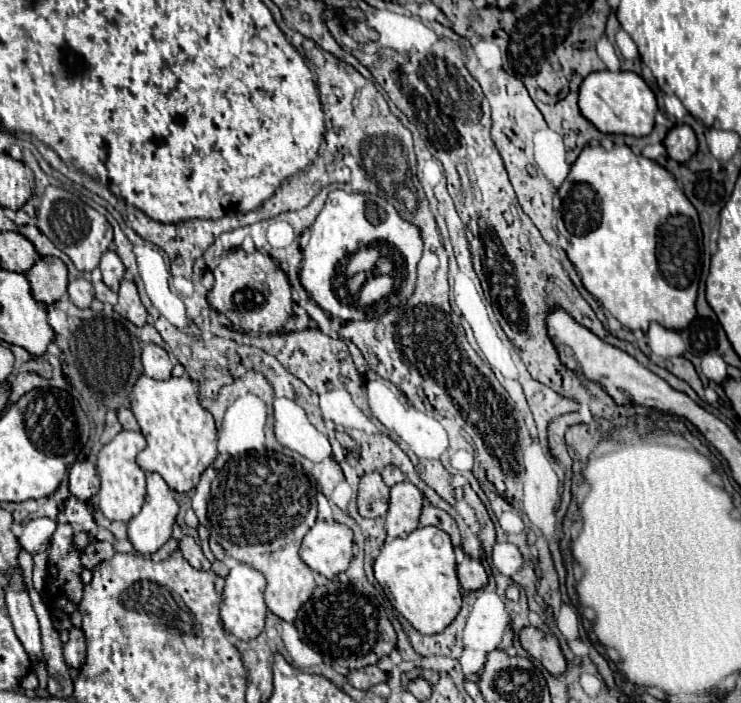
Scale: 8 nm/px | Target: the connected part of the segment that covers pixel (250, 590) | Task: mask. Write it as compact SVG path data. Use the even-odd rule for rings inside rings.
M236 564L230 574L226 576L226 588L224 588L224 604L220 610L224 628L230 630L238 640L254 640L264 630L264 618L266 618L266 604L264 604L264 588L266 578L254 570L248 564Z

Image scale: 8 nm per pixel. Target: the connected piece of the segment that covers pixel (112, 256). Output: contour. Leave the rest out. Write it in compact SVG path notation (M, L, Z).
M106 250L102 254L102 260L100 260L100 270L102 270L102 278L104 278L104 284L110 288L110 290L118 290L118 284L124 276L124 264L122 260L118 258L116 252L112 250Z

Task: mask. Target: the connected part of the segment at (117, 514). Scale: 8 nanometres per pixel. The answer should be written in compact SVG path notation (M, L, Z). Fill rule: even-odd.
M122 430L98 452L96 466L98 466L98 474L100 474L100 482L102 482L100 508L106 518L128 522L130 518L134 518L140 512L140 508L144 504L144 496L146 496L146 472L136 464L136 454L144 448L146 448L146 440L144 440L142 432Z

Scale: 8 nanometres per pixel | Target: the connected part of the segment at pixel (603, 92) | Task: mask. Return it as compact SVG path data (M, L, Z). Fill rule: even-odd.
M592 72L580 86L580 110L600 132L646 136L654 128L654 116L658 112L656 96L650 86L636 72Z

